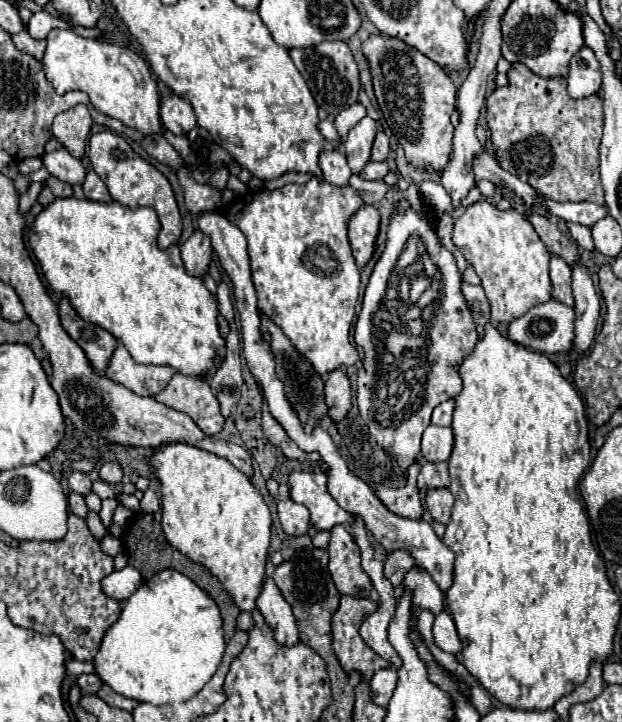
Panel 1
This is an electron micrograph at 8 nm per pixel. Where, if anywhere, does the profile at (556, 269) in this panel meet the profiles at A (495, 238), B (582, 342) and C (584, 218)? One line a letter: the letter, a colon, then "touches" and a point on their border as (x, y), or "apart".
A: touches (549, 276)
B: touches (571, 287)
C: apart

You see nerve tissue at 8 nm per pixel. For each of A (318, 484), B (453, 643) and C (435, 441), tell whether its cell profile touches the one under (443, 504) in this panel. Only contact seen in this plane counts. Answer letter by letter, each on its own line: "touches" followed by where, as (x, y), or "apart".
A: apart
B: apart
C: apart

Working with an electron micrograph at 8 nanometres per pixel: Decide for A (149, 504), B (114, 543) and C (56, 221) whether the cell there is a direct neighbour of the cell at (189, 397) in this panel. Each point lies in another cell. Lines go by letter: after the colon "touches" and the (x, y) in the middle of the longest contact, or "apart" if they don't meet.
A: apart
B: apart
C: touches (192, 375)

